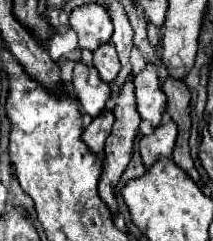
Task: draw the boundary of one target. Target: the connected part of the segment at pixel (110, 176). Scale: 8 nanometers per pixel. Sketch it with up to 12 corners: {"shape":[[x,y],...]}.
{"shape":[[133,80],[115,96],[99,196],[117,212],[115,186],[139,134]]}

